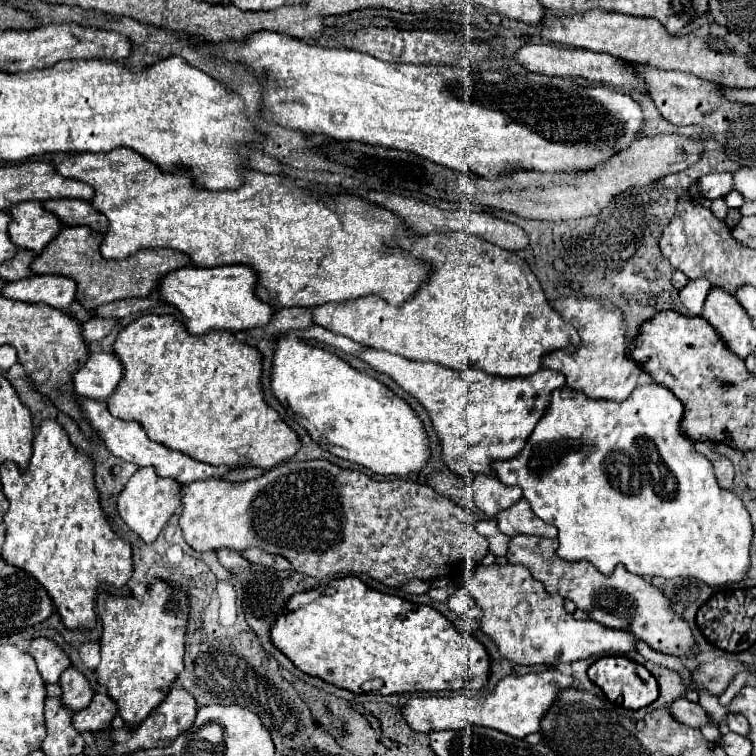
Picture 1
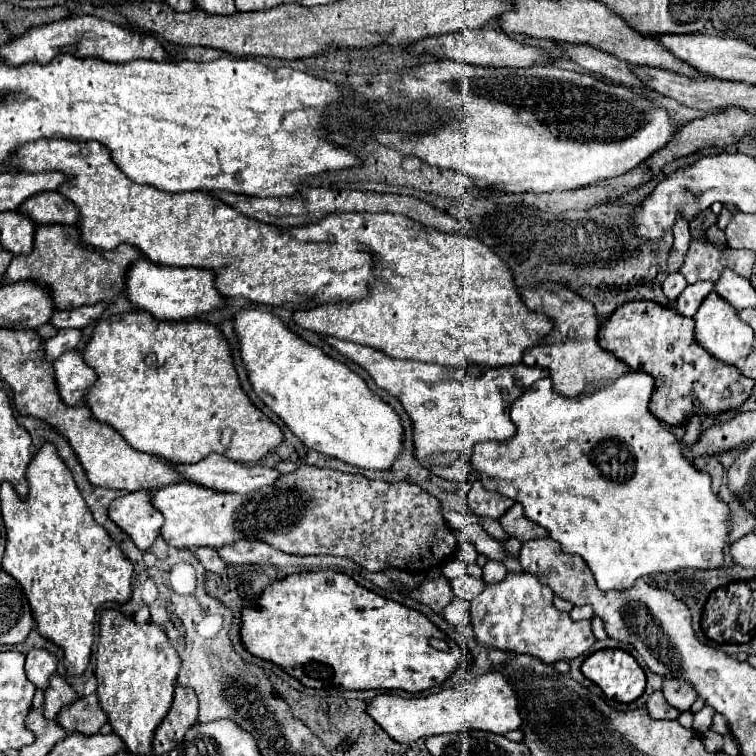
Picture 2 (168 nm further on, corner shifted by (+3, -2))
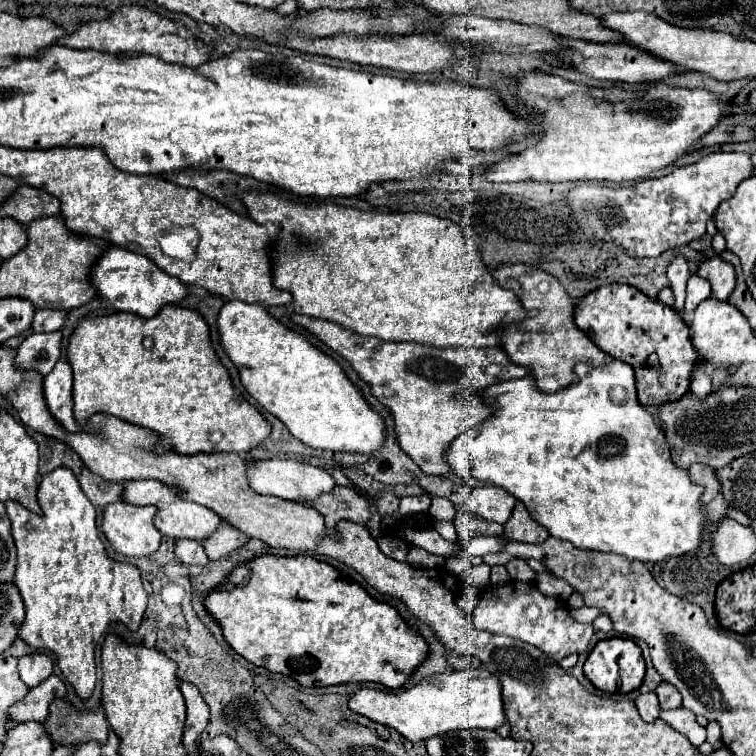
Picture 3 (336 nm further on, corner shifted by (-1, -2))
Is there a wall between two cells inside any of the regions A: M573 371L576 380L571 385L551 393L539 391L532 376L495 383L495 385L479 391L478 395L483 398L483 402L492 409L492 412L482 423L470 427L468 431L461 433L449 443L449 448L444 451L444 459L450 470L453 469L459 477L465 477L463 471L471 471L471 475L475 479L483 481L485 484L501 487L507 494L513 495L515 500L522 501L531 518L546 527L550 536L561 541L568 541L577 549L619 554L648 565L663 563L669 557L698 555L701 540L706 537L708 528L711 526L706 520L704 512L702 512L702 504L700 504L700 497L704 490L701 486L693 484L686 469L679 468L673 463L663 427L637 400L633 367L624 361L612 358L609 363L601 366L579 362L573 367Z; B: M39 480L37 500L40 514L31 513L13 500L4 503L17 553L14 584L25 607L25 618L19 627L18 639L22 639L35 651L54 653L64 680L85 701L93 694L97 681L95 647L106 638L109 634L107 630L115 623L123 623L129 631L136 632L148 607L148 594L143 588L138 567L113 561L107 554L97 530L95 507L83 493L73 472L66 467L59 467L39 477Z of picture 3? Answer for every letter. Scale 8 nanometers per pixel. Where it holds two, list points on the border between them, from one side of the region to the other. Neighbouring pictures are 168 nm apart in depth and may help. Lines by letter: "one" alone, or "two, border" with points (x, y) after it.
A: one
B: one

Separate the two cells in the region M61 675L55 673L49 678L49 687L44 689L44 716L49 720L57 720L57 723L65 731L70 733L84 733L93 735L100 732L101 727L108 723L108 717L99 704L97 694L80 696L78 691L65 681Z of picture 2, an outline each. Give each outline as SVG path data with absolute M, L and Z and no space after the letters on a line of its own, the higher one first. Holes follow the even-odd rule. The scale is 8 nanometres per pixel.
M57 673L49 678L49 687L44 689L44 716L46 719L56 720L64 707L72 705L80 697L78 691L65 680Z
M97 694L80 696L70 706L64 707L57 716L57 723L70 733L93 735L108 723L108 717L99 704Z

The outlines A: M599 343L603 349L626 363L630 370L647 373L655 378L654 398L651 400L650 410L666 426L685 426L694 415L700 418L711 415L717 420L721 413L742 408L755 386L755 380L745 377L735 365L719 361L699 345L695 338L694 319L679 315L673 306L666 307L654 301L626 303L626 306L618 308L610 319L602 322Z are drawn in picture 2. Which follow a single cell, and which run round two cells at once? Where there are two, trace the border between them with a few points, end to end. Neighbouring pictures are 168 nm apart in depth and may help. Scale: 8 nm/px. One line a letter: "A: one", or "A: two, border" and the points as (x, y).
A: one

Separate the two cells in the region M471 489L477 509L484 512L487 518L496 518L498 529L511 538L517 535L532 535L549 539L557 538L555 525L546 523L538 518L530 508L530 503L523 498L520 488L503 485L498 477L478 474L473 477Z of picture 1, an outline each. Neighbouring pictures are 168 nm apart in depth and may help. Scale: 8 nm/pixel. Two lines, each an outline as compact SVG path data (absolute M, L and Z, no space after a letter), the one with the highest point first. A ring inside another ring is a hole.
M495 474L475 475L471 489L477 509L484 512L487 518L494 518L503 509L523 499L520 488L503 485Z
M523 498L495 515L498 529L511 538L517 535L532 535L549 539L557 538L555 525L538 518Z

